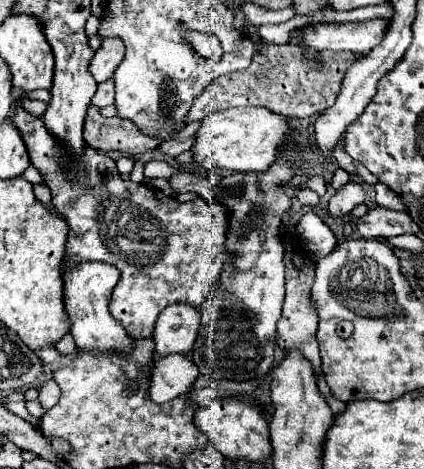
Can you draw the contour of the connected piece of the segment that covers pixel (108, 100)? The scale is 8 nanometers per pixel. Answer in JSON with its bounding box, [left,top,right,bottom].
[92,79,114,107]

